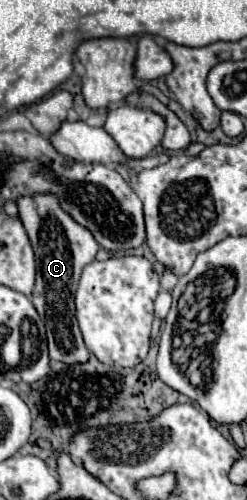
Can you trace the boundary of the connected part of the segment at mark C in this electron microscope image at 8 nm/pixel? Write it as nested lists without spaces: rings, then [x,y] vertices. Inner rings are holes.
[[[50,195],[18,199],[18,211],[36,255],[36,287],[32,291],[32,303],[46,323],[50,359],[64,365],[86,363],[90,351],[86,349],[82,333],[78,329],[74,293],[82,269],[94,261],[98,243],[94,241],[94,237],[90,237],[90,231],[82,229],[82,225],[78,225],[68,213],[64,213],[58,201],[54,201],[54,197]]]

